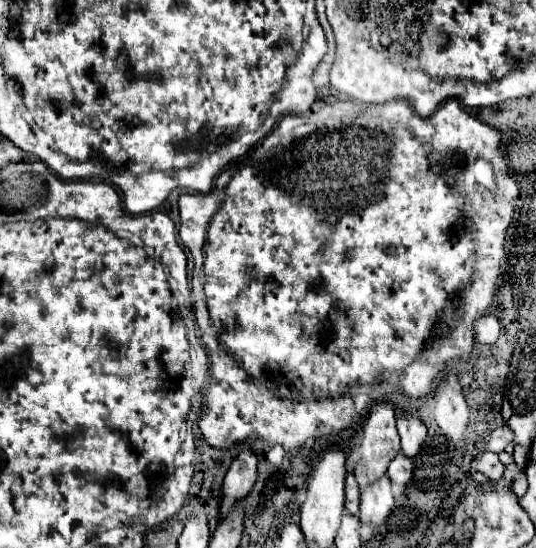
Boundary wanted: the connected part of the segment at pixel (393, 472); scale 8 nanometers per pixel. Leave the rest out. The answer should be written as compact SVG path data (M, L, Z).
M397 455L387 469L387 477L391 479L391 483L397 485L407 485L411 481L411 471L413 471L413 461L407 459L405 455Z

